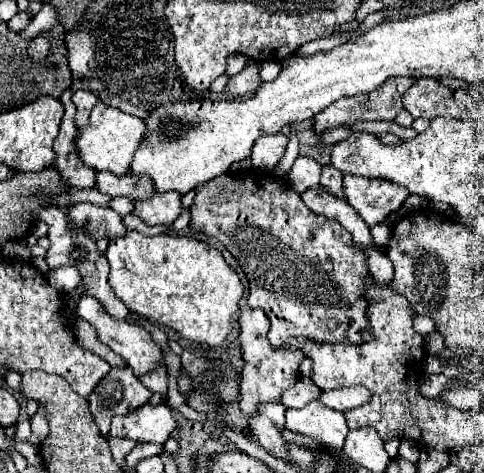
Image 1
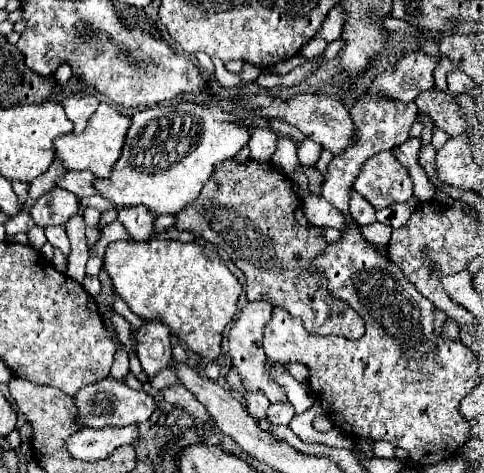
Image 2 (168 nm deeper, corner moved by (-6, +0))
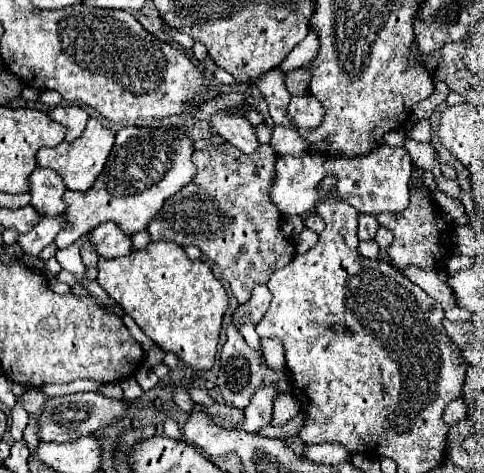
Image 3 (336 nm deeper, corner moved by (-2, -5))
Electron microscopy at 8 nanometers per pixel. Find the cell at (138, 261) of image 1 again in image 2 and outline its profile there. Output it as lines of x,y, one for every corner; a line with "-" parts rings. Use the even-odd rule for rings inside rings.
159,240
149,242
111,242
103,256
103,266
109,278
113,280
115,292
127,302
127,306
141,316
143,320
155,320
165,324
179,340
183,340
195,354
215,360
221,352
221,334
231,322
237,310
237,298
241,294
239,280
229,272
225,262
215,250
199,248
197,242
177,242
177,240

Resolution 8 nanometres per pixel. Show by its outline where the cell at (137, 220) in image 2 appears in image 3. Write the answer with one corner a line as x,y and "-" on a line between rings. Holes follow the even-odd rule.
107,221
91,231
91,243
101,257
113,259
121,255
129,255
133,251
131,235
125,233
115,221

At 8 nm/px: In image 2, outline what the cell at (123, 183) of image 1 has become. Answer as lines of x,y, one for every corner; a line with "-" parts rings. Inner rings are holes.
71,170
71,172
65,172
63,176
59,176
57,186
75,194
77,200
81,200
81,198
87,198
91,194
97,194
97,190
93,188
93,182
95,182
95,176
91,172

